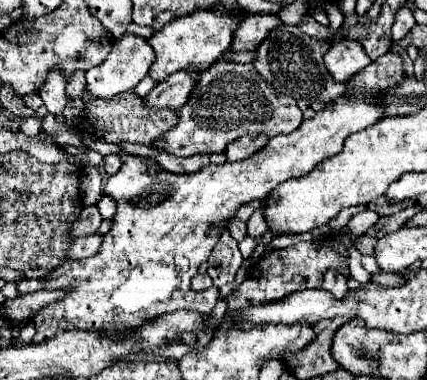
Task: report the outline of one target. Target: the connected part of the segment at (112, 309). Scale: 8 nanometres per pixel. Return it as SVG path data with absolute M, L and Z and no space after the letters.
M385 52L375 62L371 62L367 68L359 70L349 82L347 92L333 102L329 102L323 110L315 112L313 118L303 120L303 124L283 136L269 138L267 146L263 146L259 152L249 156L241 162L225 162L225 164L209 164L207 168L201 168L193 174L171 174L161 170L155 178L147 176L143 162L137 156L127 156L121 170L117 174L111 174L103 186L103 192L115 198L117 212L113 216L113 228L103 238L103 244L99 252L91 258L80 261L66 261L63 266L55 268L46 278L45 282L39 279L27 278L17 283L17 290L50 290L50 288L71 288L71 294L63 300L49 304L43 308L37 316L31 318L37 332L45 338L53 338L57 332L63 330L99 330L107 332L109 336L115 336L119 332L137 328L161 314L185 308L195 310L201 316L209 316L213 306L219 300L219 290L205 290L205 292L193 292L191 290L191 278L197 274L197 268L209 258L213 246L219 238L219 228L225 226L225 220L235 214L235 210L241 204L263 200L273 188L277 188L281 182L303 176L311 172L319 162L335 156L341 152L343 142L349 134L359 132L363 128L373 126L383 118L385 104L383 94L391 88L397 88L407 78L405 62L395 52Z

